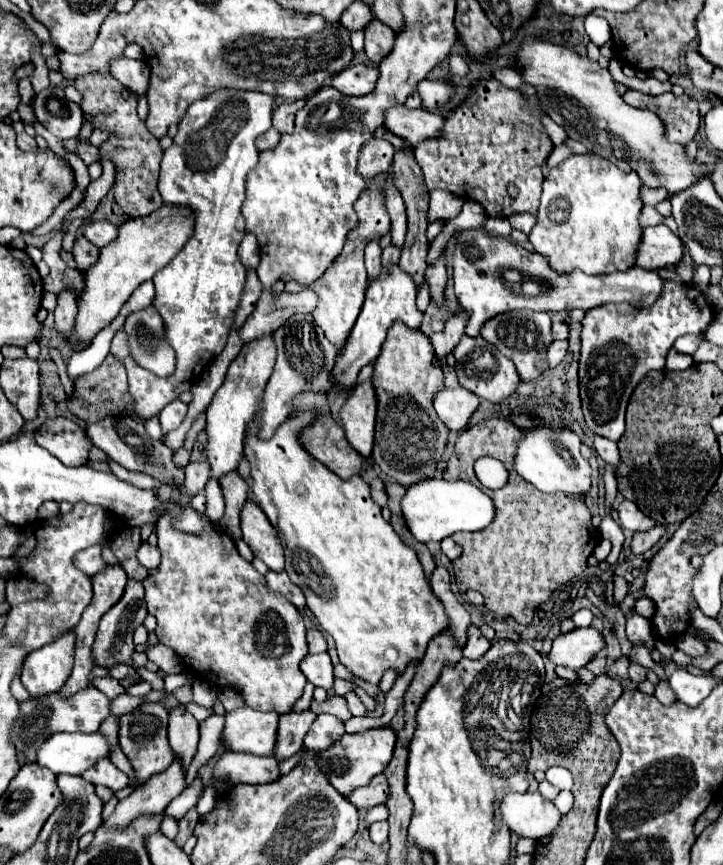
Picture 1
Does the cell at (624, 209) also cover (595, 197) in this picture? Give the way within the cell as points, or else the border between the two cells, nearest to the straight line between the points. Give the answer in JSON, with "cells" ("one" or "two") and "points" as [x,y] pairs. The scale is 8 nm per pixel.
{"cells":"one","points":[[610,207]]}

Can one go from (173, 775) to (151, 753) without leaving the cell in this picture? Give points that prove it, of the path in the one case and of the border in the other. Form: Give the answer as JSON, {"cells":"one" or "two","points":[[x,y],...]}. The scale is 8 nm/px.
{"cells":"two","points":[[135,784],[143,784],[150,776],[164,772],[175,759]]}

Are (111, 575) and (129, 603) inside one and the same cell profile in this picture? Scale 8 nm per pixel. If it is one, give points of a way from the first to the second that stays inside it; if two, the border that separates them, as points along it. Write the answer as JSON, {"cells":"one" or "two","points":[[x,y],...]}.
{"cells":"two","points":[[95,667],[91,649],[96,637],[97,627],[102,616],[120,601],[129,579]]}

